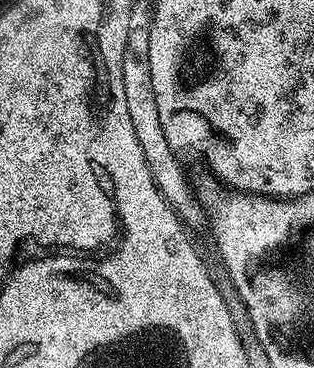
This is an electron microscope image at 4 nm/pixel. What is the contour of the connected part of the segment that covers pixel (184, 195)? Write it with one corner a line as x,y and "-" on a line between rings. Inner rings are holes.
133,24
127,35
126,48
122,57
122,86
125,88
126,109
133,122
134,135
146,157
147,167
154,178
155,187
162,193
163,199
174,209
177,216
191,232
204,231
207,219
204,207
197,200
195,190
188,183
183,167
180,165
177,152
172,150
166,135
162,133
162,123
158,118
158,101
154,92
154,81
150,70
150,37
149,26

